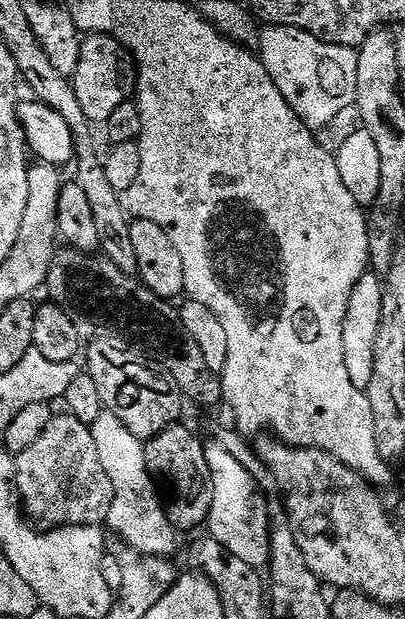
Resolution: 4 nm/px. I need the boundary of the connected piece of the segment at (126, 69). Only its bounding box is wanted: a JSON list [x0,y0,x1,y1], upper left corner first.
[70,33,132,125]

